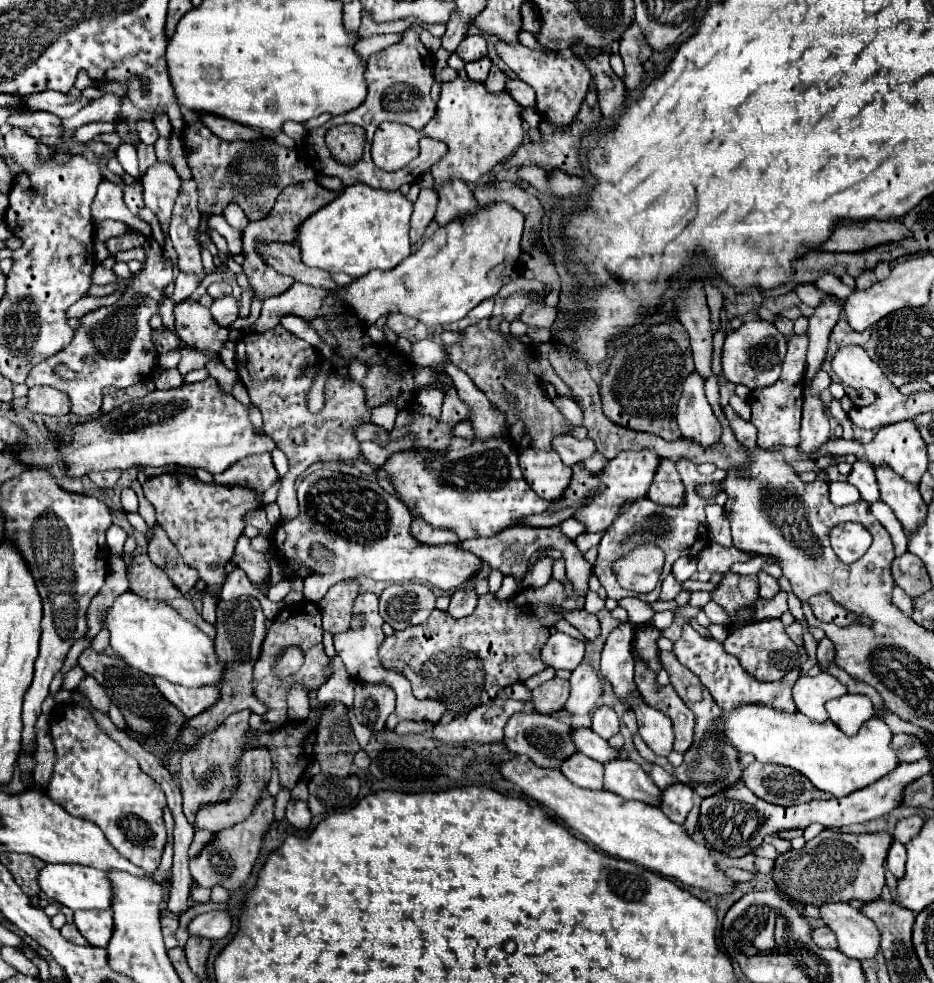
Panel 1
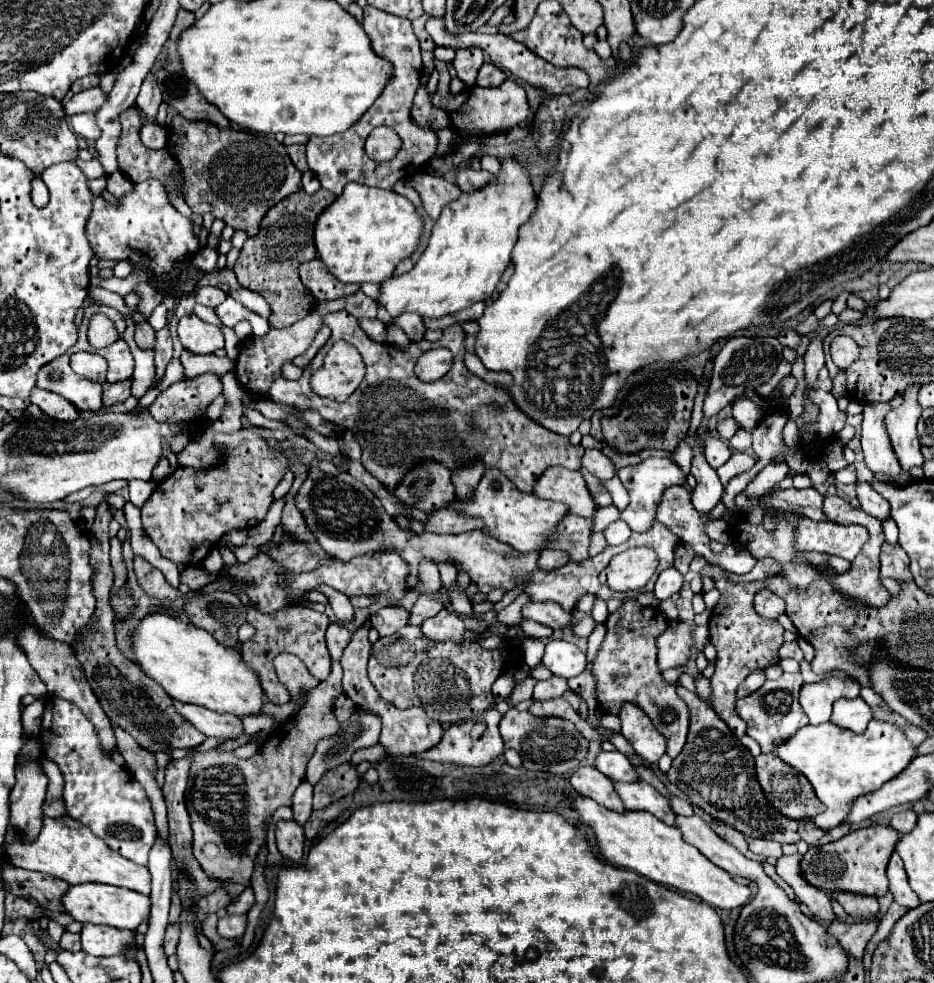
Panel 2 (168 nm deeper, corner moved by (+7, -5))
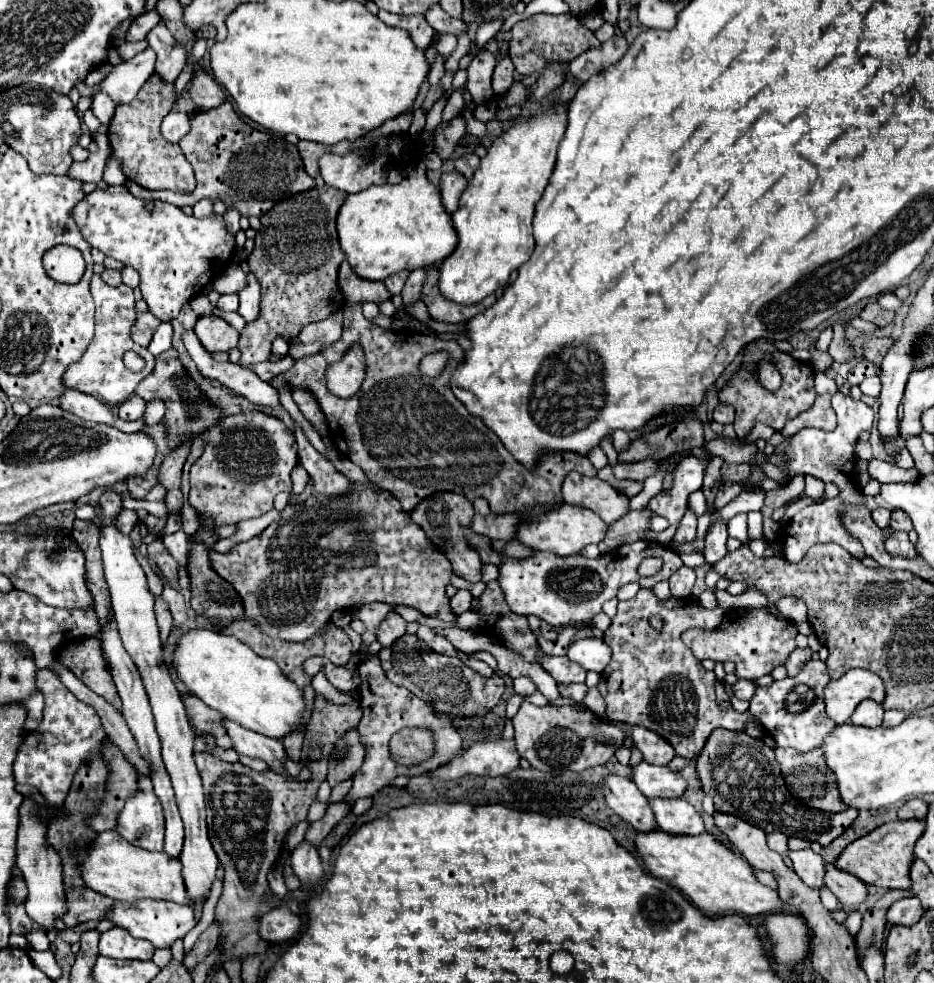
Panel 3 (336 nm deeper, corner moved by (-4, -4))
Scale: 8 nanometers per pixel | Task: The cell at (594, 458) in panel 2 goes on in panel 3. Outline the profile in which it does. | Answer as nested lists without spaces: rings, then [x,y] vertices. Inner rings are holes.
[[[644,460],[644,462],[636,462],[636,464],[620,464],[616,462],[614,466],[610,466],[616,478],[626,478],[626,480],[636,480],[636,482],[644,482],[646,476],[656,472],[656,462],[654,460]]]

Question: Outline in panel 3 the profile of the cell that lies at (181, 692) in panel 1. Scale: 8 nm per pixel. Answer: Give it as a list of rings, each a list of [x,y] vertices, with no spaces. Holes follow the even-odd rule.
[[[222,720],[222,726],[226,728],[226,732],[232,740],[232,748],[238,754],[262,758],[264,762],[268,762],[270,770],[274,770],[278,774],[286,774],[282,768],[282,760],[286,758],[286,752],[284,752],[284,746],[280,740],[256,734],[256,732],[246,730],[240,724],[230,722],[230,720]]]

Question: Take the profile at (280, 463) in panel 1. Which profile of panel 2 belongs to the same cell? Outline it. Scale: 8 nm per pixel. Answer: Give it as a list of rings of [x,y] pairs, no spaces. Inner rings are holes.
[[[288,467],[283,479],[280,481],[279,485],[277,485],[273,492],[273,498],[277,500],[284,497],[289,492],[293,480],[294,476]]]

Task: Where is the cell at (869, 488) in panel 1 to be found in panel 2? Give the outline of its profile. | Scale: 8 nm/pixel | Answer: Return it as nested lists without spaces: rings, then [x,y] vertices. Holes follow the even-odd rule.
[[[857,483],[857,495],[859,495],[859,501],[861,501],[861,507],[863,511],[867,511],[869,515],[873,515],[875,519],[879,521],[887,521],[891,517],[891,507],[889,503],[877,495],[869,483]]]

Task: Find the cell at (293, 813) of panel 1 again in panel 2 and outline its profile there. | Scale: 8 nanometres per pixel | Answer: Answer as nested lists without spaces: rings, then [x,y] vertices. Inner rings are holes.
[[[279,821],[275,833],[277,833],[277,849],[281,851],[281,855],[293,863],[301,863],[305,853],[303,827],[299,827],[295,821]]]

